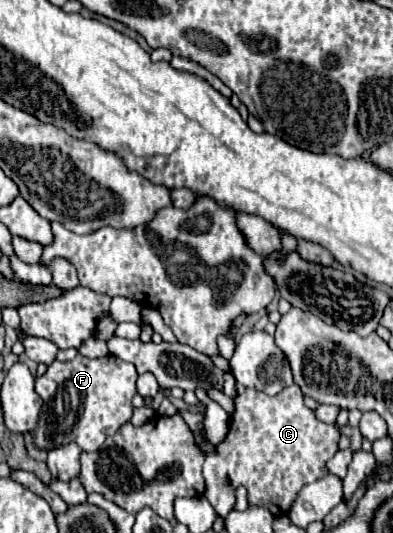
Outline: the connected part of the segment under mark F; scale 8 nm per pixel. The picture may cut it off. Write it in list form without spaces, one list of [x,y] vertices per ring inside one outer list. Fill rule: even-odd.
[[[76,355],[72,361],[54,361],[46,375],[36,379],[36,393],[42,397],[44,405],[36,429],[32,431],[32,441],[42,451],[52,451],[56,447],[78,443],[82,451],[96,451],[106,441],[108,435],[116,433],[132,417],[132,397],[136,391],[138,373],[132,365],[118,359],[116,355],[104,355],[98,359],[88,359]]]

